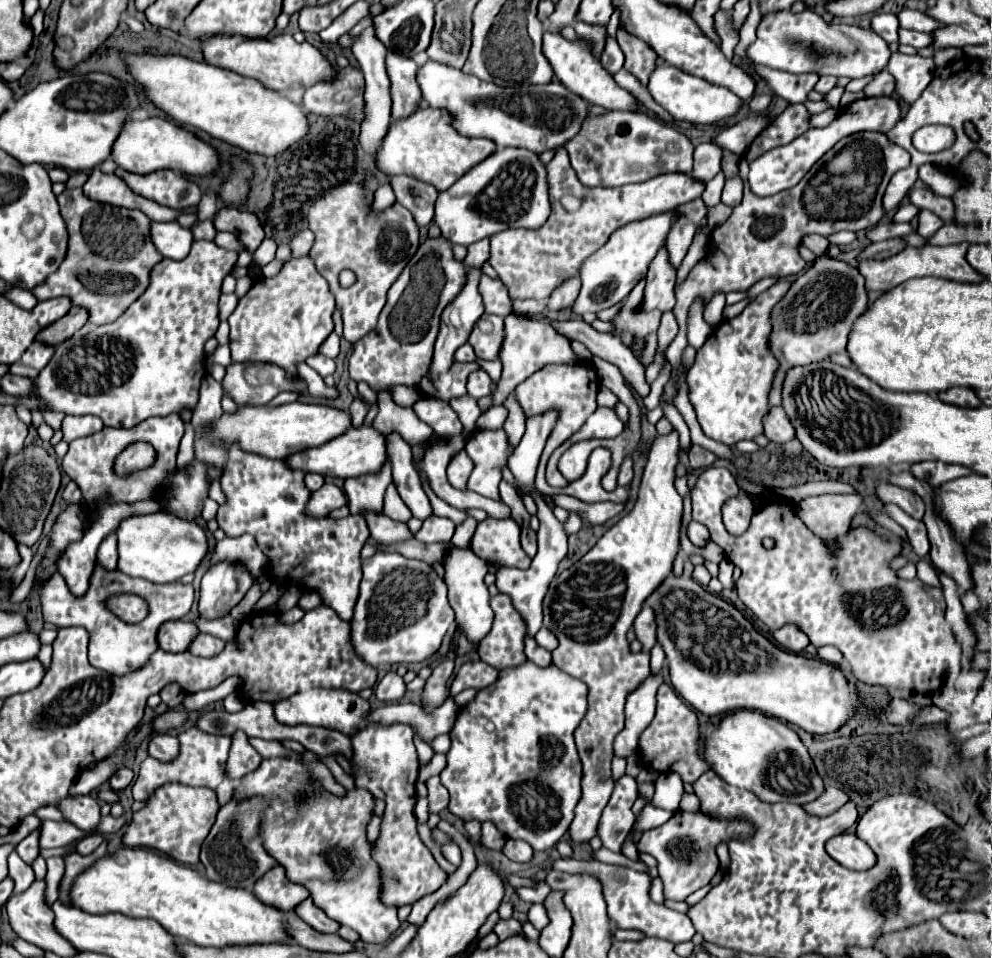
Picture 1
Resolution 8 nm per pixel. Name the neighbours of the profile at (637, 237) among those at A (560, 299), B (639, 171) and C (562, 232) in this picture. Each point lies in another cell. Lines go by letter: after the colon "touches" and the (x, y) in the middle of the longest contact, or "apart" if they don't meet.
A: touches (578, 292)
B: apart
C: touches (615, 231)

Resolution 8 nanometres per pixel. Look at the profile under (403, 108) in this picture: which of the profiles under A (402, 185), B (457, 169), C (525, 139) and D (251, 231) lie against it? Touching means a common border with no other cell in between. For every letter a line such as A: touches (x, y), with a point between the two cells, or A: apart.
A: apart
B: touches (405, 116)
C: touches (417, 84)
D: apart

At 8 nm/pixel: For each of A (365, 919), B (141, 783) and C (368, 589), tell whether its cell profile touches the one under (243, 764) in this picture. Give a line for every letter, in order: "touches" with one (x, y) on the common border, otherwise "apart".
A: touches (251, 771)
B: touches (227, 756)
C: apart

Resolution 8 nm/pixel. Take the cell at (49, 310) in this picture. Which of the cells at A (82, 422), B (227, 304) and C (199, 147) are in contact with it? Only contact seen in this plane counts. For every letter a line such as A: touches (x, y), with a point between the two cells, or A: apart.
A: apart
B: apart
C: apart

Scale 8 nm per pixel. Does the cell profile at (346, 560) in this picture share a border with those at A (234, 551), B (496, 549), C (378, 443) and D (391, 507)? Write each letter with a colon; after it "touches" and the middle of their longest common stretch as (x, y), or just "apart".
A: touches (256, 545)
B: apart
C: touches (291, 467)
D: apart

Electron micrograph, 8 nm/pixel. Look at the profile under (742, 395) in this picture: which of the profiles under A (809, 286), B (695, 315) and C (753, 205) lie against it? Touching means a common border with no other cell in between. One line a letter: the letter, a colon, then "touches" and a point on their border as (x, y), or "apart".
A: touches (770, 325)
B: touches (706, 340)
C: touches (783, 278)

